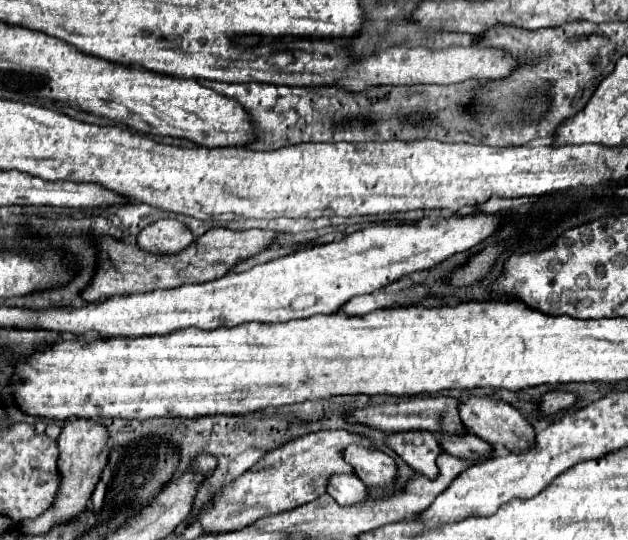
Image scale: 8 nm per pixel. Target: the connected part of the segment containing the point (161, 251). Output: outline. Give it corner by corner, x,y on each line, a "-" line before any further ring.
160,219
156,223
150,223
138,235
138,245
144,251
156,255
174,255
178,251
184,251
190,243
194,243
194,235
184,223
176,219

